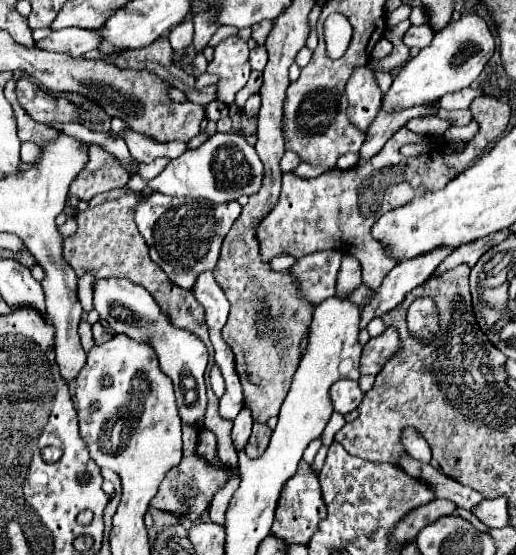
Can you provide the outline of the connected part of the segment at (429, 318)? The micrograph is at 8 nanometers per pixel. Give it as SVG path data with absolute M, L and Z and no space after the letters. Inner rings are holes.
M417 299L407 313L409 331L425 341L431 341L437 331L437 311L431 299Z

